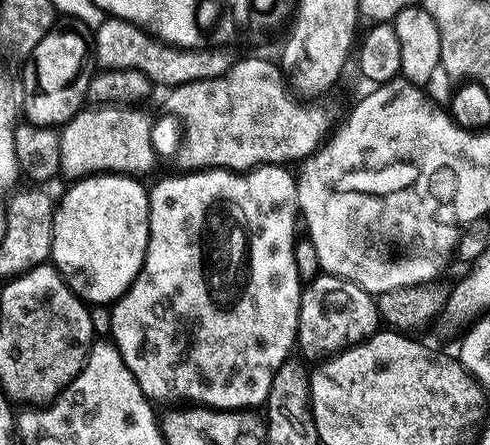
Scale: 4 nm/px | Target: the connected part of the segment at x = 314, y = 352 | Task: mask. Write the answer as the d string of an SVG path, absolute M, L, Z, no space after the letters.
M322 273L317 278L312 279L310 283L304 284L301 293L301 308L298 315L296 346L299 351L301 347L302 353L300 352L300 354L306 360L324 361L329 356L346 351L348 347L353 347L364 339L370 339L371 336L377 334L379 330L377 300L373 295L369 296L359 284L353 282L357 281L352 278L344 279L336 275L336 273Z

